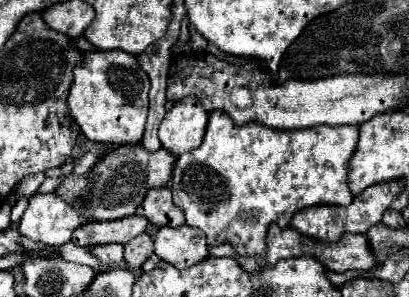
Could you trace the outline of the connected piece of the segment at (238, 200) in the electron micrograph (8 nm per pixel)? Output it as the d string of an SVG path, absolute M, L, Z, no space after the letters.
M223 110L209 114L209 126L205 140L199 148L181 154L175 162L171 190L173 202L183 210L187 226L195 226L205 232L209 246L231 244L241 256L265 254L269 224L287 228L293 214L315 204L349 206L353 194L349 190L349 160L359 142L359 126L317 126L301 130L275 130L259 122L237 126Z

